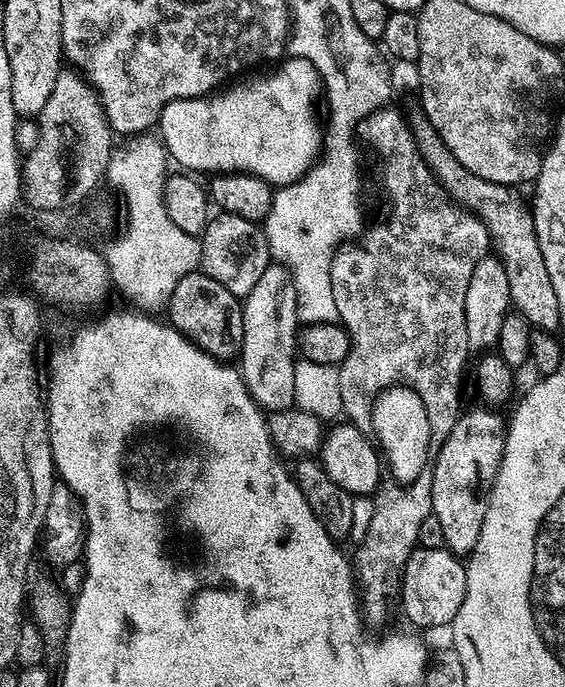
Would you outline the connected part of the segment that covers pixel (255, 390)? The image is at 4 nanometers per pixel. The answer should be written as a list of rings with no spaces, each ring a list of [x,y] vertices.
[[[270,262],[254,290],[243,297],[242,346],[238,357],[241,378],[256,403],[265,410],[295,405],[294,372],[298,361],[298,293],[292,269]]]

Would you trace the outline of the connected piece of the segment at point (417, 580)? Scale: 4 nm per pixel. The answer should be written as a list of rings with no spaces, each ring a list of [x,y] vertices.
[[[417,546],[410,558],[406,558],[398,603],[404,607],[404,616],[413,624],[413,629],[447,629],[454,622],[454,614],[462,610],[462,598],[466,598],[466,564],[455,552],[445,547],[428,549]]]

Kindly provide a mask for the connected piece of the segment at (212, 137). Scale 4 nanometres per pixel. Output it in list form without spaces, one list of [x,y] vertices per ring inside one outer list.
[[[288,58],[283,62],[277,63],[273,68],[276,69],[274,69],[269,76],[256,76],[253,80],[241,79],[239,82],[236,82],[241,82],[241,84],[233,83],[231,86],[228,86],[233,86],[233,88],[225,87],[215,94],[191,96],[188,100],[175,100],[166,105],[158,121],[158,136],[167,149],[167,155],[171,157],[175,163],[177,160],[177,162],[184,167],[181,169],[187,170],[192,174],[201,174],[200,172],[208,172],[207,174],[216,174],[219,172],[246,172],[258,178],[262,178],[265,182],[273,186],[292,184],[295,180],[300,179],[300,177],[313,165],[322,148],[322,124],[320,120],[319,122],[316,121],[316,94],[318,98],[318,93],[321,91],[322,85],[319,76],[317,76],[316,69],[308,61]]]

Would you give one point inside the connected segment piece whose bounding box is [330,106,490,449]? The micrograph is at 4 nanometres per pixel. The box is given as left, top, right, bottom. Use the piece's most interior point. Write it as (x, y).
(401, 293)

